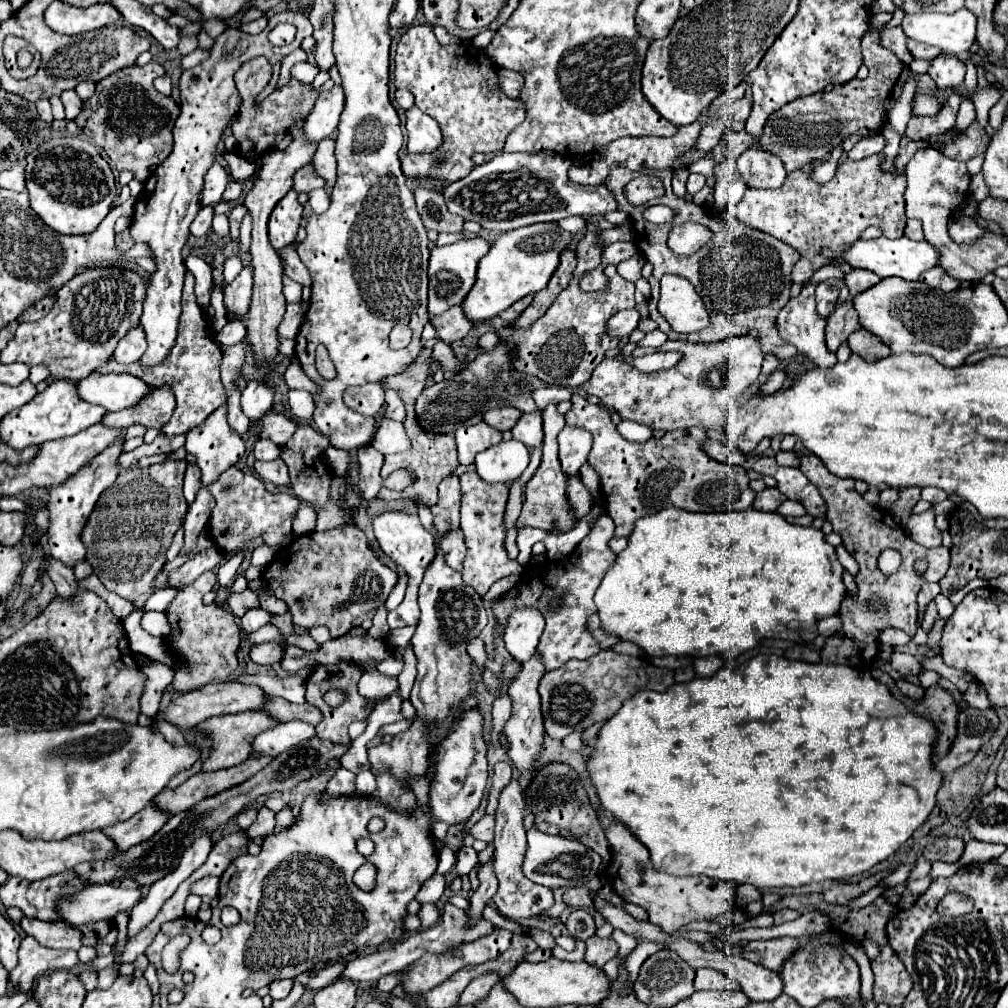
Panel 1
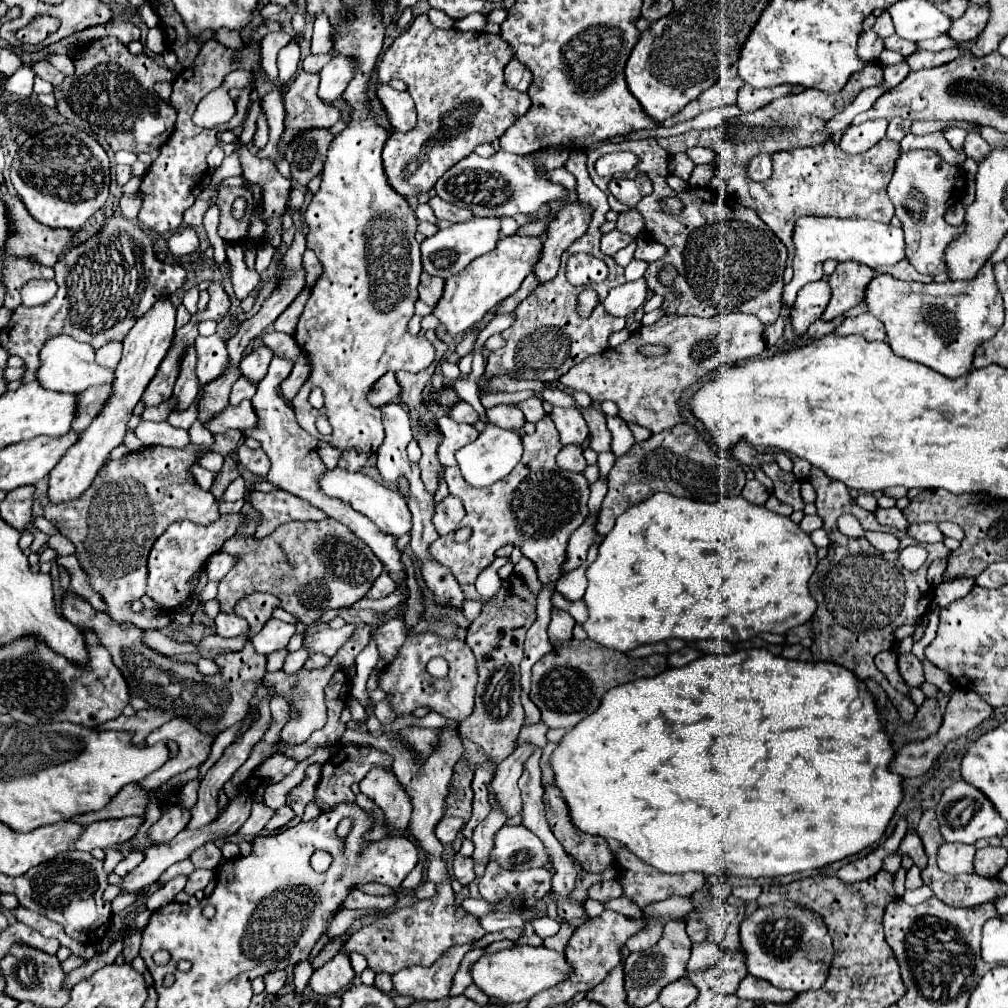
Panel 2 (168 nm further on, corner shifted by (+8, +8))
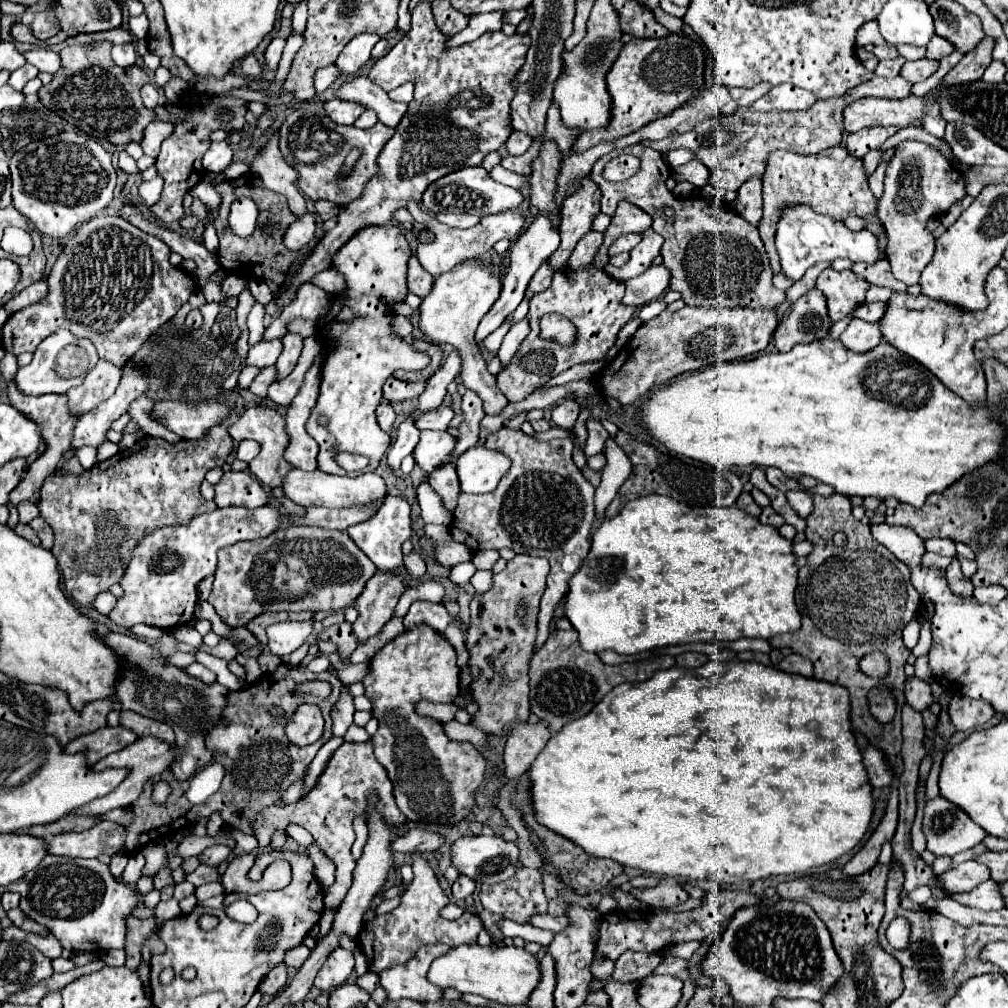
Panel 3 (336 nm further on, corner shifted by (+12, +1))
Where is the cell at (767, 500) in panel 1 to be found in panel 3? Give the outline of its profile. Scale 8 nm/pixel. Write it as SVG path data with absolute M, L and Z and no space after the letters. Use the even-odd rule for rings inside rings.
M741 493L735 505L737 505L739 509L743 509L745 513L749 513L749 515L755 515L755 517L759 517L759 515L761 515L761 507L753 501L753 497L751 497L749 493Z

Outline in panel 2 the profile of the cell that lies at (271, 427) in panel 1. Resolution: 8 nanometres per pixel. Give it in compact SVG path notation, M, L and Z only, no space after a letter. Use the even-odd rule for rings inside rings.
M251 400L241 402L239 406L227 406L219 416L215 416L205 428L211 430L211 434L223 434L227 430L249 430L257 422L255 410L251 406Z

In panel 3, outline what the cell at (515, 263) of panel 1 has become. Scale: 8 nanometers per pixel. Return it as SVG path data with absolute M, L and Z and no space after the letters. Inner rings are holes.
M463 261L455 269L439 275L433 283L433 289L427 297L423 297L419 305L419 331L431 341L431 343L449 343L459 353L463 353L463 371L461 371L461 383L465 389L475 391L481 401L487 415L499 413L509 401L495 385L495 375L487 371L487 363L483 363L479 345L475 345L475 329L483 315L493 307L501 293L501 269L497 265L483 265L481 261Z

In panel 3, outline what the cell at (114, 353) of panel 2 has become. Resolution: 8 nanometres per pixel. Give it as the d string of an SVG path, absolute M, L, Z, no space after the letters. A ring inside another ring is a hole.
M101 359L97 367L87 375L83 385L67 391L69 409L77 417L93 411L99 403L103 403L107 397L115 393L119 379L121 379L121 369Z

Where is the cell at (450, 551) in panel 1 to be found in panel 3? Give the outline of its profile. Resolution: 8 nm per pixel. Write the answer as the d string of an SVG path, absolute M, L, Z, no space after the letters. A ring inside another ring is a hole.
M443 465L443 469L437 469L435 473L431 473L427 481L441 495L445 507L453 511L457 505L457 495L461 493L459 479L455 473L455 465Z

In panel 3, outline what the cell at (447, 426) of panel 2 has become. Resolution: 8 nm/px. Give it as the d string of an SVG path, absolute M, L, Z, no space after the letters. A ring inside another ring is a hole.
M421 431L419 443L413 449L413 459L425 473L433 473L443 463L449 463L453 447L455 437L447 431Z

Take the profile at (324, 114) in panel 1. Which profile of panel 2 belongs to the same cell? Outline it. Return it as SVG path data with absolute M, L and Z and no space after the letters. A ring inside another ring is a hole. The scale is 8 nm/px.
M335 56L319 74L321 74L321 84L319 84L319 92L317 96L327 102L333 104L337 102L337 98L343 94L343 90L347 88L347 82L353 78L355 72L355 62L351 58L343 58L343 56Z

